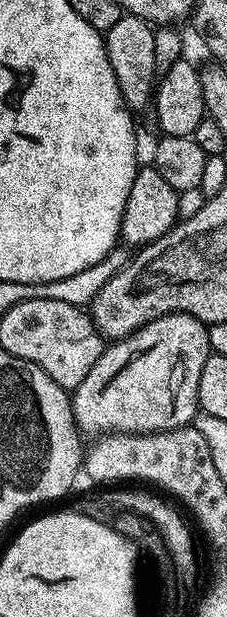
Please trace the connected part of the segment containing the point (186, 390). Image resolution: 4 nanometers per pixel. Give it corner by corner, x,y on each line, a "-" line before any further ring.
163,315
143,324
128,338
105,346
94,369
71,392
72,416
77,428
85,436
99,431
143,436
189,426
198,414
198,377
202,377
202,365
206,365
209,354
208,327
193,315

